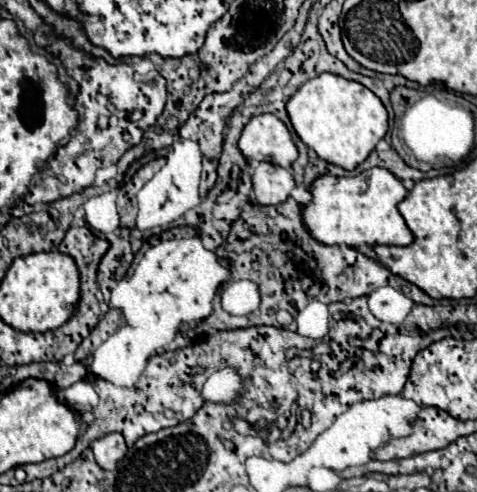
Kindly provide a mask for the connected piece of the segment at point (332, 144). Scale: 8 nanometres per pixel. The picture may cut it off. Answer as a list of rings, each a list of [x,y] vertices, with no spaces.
[[[322,73],[306,81],[290,97],[286,111],[296,135],[314,149],[320,159],[342,169],[360,165],[388,129],[388,113],[382,101],[364,85],[334,73]]]

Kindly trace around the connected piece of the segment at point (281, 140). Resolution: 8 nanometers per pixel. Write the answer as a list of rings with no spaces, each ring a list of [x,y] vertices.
[[[270,113],[256,115],[248,121],[240,135],[238,147],[246,159],[268,161],[286,169],[298,157],[290,131],[276,115]]]

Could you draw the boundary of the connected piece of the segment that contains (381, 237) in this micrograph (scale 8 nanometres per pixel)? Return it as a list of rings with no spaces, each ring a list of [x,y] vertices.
[[[372,167],[368,171],[362,171],[360,175],[354,177],[334,177],[334,175],[320,175],[312,181],[310,189],[312,201],[302,207],[302,221],[308,229],[308,233],[324,243],[324,245],[348,245],[348,247],[358,247],[358,245],[410,245],[412,243],[412,233],[406,227],[402,215],[398,213],[396,205],[406,197],[406,189],[396,179],[388,169],[382,167]]]

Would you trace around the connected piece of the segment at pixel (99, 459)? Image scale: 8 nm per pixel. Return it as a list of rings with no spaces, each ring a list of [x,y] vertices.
[[[110,433],[102,439],[96,439],[92,443],[92,451],[94,451],[96,463],[102,469],[116,469],[116,465],[126,455],[126,443],[120,433]]]

